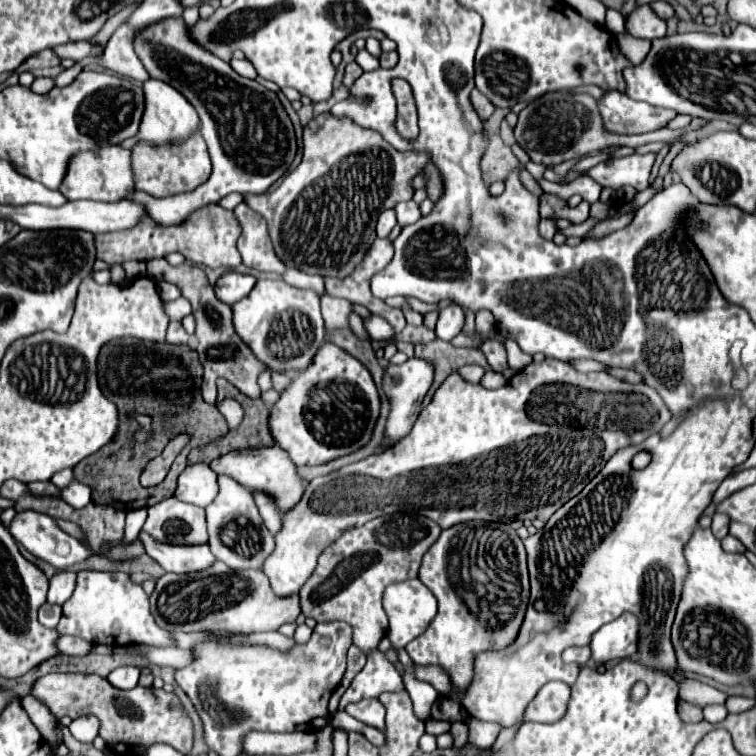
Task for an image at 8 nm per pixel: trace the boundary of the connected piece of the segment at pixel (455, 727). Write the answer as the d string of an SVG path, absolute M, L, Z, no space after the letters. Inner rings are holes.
M457 721L451 725L451 735L455 737L455 747L463 747L469 737L469 727L463 721Z

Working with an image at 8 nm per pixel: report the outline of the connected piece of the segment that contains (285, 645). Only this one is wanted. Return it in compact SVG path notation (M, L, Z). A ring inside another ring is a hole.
M273 631L273 633L253 633L253 635L249 635L249 639L253 641L253 643L263 643L263 645L269 645L269 647L275 647L275 649L279 649L279 651L287 651L287 649L291 649L293 645L295 645L295 641L291 639L291 637L285 637L285 635L281 635L281 633L277 633L277 631Z

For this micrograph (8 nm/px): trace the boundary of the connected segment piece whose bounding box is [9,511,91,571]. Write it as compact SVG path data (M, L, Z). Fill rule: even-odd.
M23 511L23 513L17 513L13 517L13 521L9 523L9 533L29 551L33 553L35 557L55 565L59 571L75 565L75 563L81 563L85 561L91 553L85 545L81 545L77 539L73 539L71 535L67 535L65 531L59 529L57 521L53 517L47 517L45 513L35 513L35 511Z

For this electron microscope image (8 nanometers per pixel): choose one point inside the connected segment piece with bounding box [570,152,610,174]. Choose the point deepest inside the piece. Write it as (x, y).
(582, 166)

